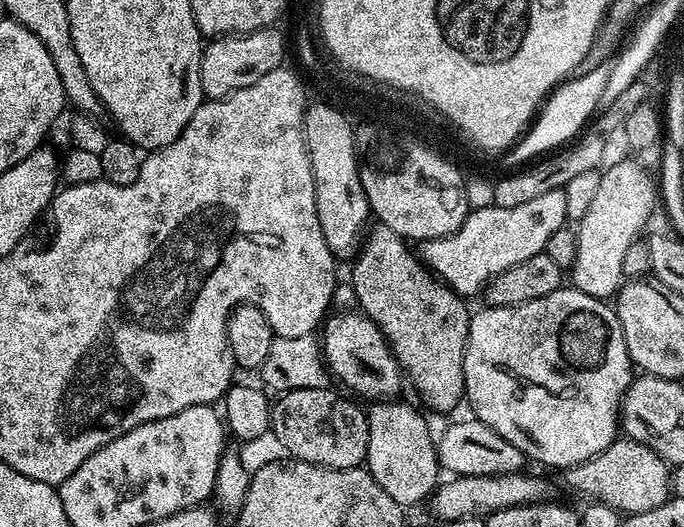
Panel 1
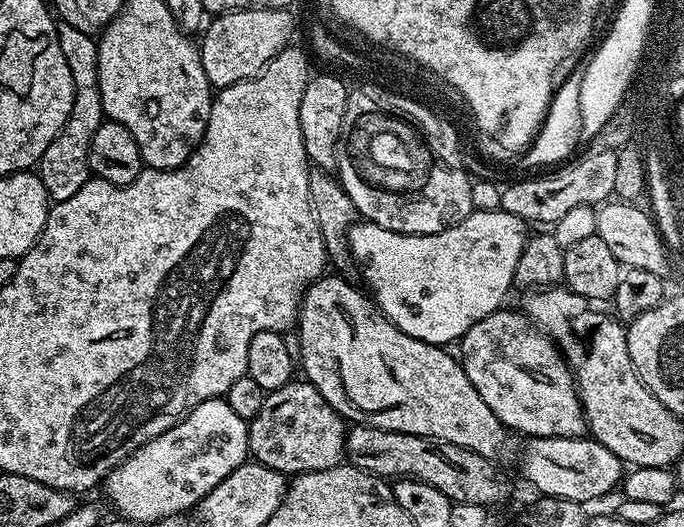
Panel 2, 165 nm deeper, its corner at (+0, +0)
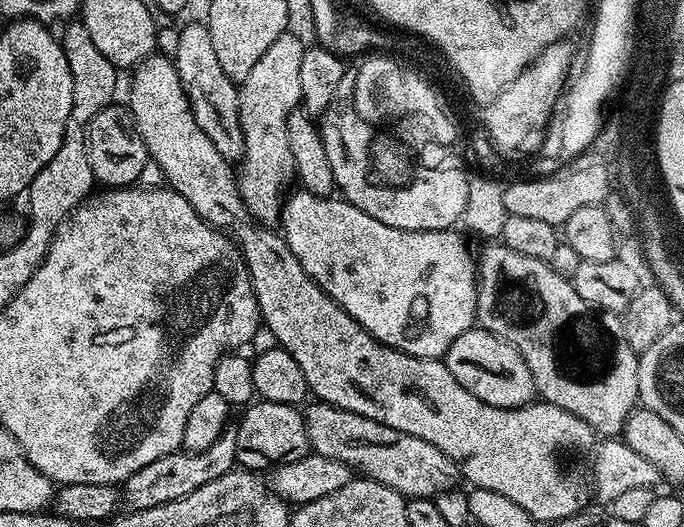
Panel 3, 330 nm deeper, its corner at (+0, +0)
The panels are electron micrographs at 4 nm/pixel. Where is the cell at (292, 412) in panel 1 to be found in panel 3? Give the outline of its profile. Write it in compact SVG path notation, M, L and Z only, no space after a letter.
M260 400L243 409L244 417L234 428L236 462L244 470L271 469L277 464L289 464L309 455L310 447L304 433L304 413L297 405Z

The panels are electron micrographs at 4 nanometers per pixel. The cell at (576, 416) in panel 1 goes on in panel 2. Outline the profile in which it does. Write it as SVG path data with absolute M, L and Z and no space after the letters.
M501 310L470 326L470 330L458 344L464 373L468 375L470 382L474 382L474 390L482 394L482 402L486 402L486 406L494 410L494 414L505 428L513 433L524 432L525 437L585 435L584 408L580 405L579 393L575 388L568 361L560 355L555 343L549 340L527 316L516 312Z

